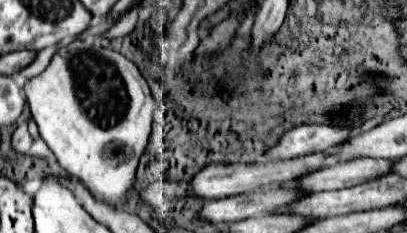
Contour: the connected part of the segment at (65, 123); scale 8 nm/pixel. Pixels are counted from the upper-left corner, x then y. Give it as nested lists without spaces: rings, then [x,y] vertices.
[[[74,39],[60,45],[48,67],[40,75],[26,79],[22,89],[40,129],[40,137],[48,143],[62,169],[80,179],[100,199],[118,203],[134,183],[138,159],[144,153],[152,131],[154,97],[138,67],[118,51],[96,47],[86,39]]]

